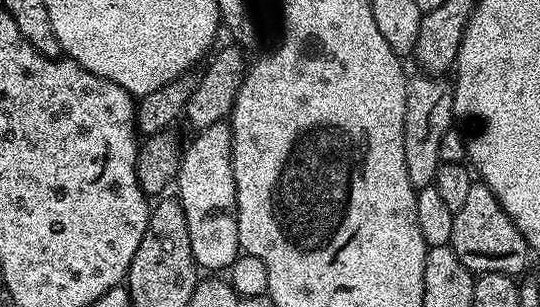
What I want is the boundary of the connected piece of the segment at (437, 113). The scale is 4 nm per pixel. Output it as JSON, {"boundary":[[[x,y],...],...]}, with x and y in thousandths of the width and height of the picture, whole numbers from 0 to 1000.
{"boundary":[[[776,238],[776,248],[756,254],[754,313],[750,316],[750,537],[770,616],[796,609],[804,599],[806,567],[813,547],[817,446],[837,423],[843,388],[839,316],[843,290],[837,261],[811,241]]]}

